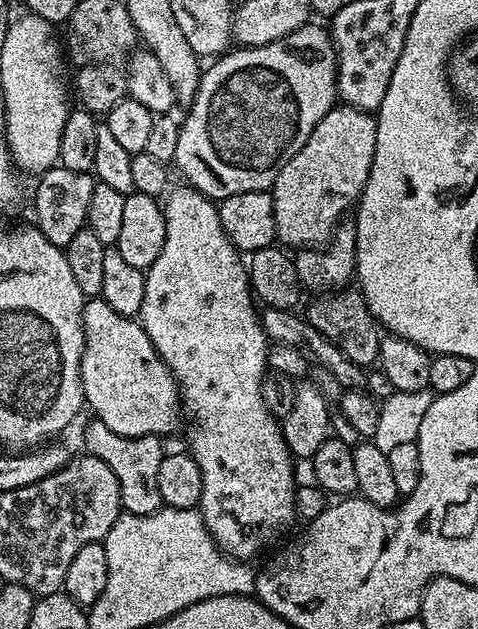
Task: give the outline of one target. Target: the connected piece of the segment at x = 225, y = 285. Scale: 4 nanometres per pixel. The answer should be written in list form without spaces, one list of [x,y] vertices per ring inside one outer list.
[[[182,184],[179,190],[171,189],[164,198],[164,209],[166,212],[166,231],[164,232],[164,248],[160,248],[160,256],[149,266],[146,271],[146,283],[144,284],[144,304],[140,304],[140,312],[137,321],[141,322],[144,332],[148,332],[148,340],[156,348],[156,352],[164,360],[164,364],[174,374],[178,382],[178,393],[182,403],[185,417],[190,417],[190,446],[188,453],[194,457],[196,464],[200,468],[202,477],[202,495],[198,501],[200,513],[208,532],[213,536],[214,543],[224,554],[229,554],[232,558],[239,560],[251,560],[257,556],[261,550],[266,550],[277,538],[282,538],[290,530],[290,525],[296,522],[296,511],[294,509],[294,482],[295,459],[290,453],[288,444],[282,435],[282,428],[279,419],[275,418],[268,410],[262,395],[262,381],[268,373],[268,339],[259,311],[254,311],[256,299],[250,289],[250,275],[247,263],[243,255],[228,240],[224,228],[220,224],[218,207],[215,199],[208,198],[195,190],[189,184]]]

